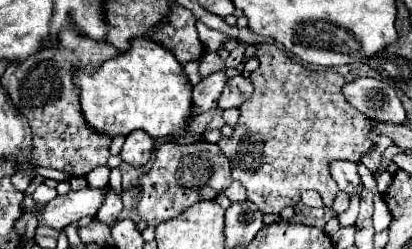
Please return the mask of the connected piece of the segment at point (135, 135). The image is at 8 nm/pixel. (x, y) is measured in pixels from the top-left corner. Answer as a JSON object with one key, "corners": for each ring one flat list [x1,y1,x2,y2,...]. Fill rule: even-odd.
{"corners":[[135,130,125,138,121,158,123,162,135,168,143,168,149,162,151,152,153,152,153,140,149,138,149,134,145,134,143,130]]}

